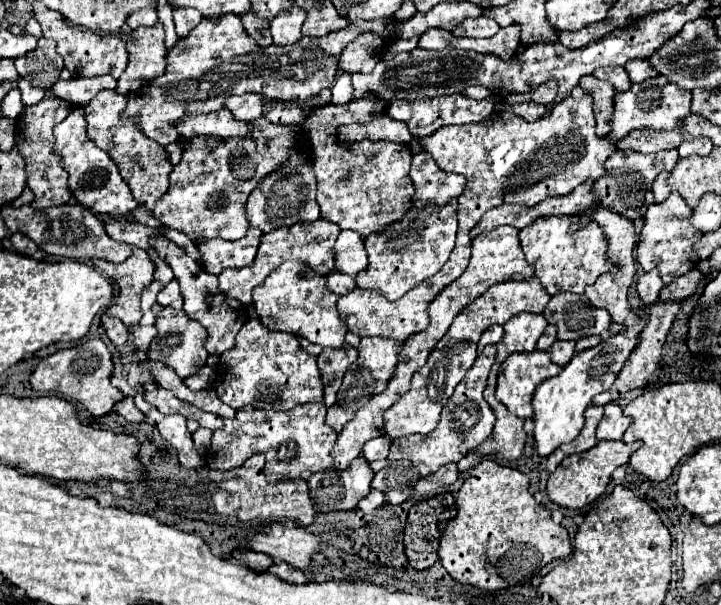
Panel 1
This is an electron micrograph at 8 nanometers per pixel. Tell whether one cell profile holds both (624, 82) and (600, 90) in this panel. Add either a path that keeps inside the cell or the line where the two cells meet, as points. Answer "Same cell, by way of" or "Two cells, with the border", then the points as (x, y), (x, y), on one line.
Two cells, with the border (593, 75), (596, 76), (598, 79), (603, 79), (612, 83), (612, 85), (616, 88), (617, 92)

